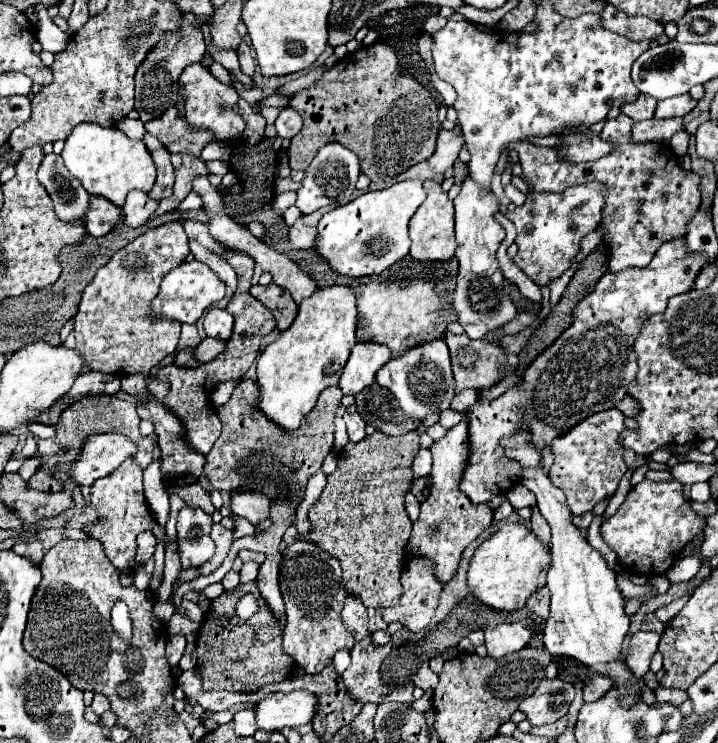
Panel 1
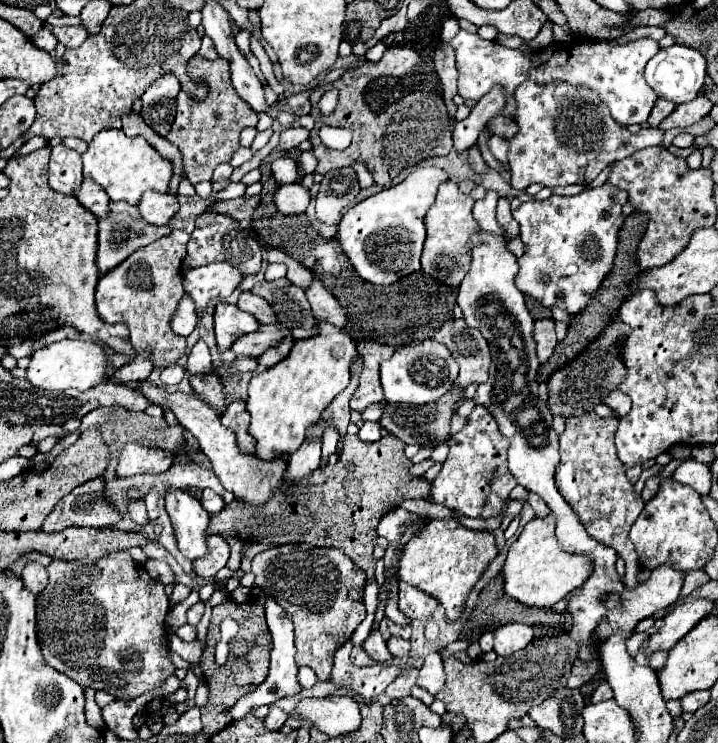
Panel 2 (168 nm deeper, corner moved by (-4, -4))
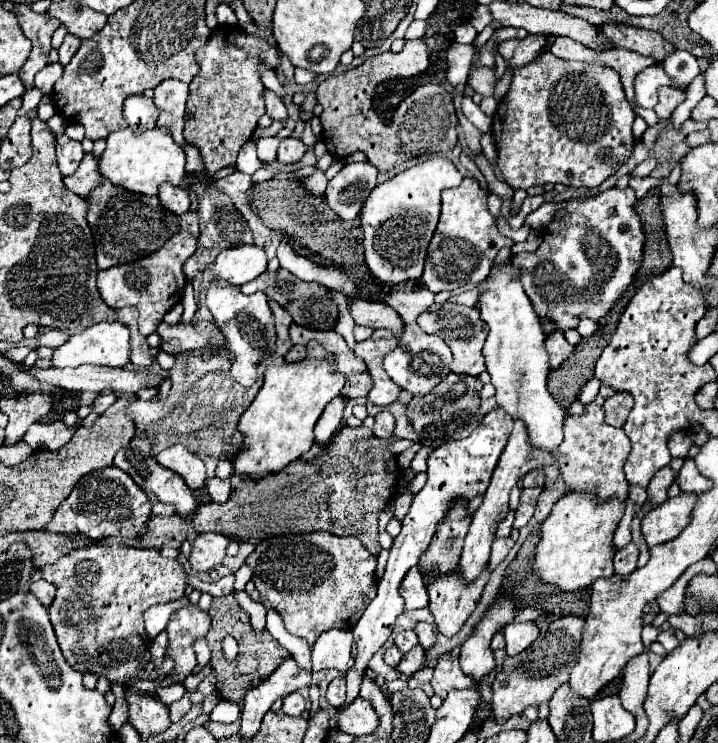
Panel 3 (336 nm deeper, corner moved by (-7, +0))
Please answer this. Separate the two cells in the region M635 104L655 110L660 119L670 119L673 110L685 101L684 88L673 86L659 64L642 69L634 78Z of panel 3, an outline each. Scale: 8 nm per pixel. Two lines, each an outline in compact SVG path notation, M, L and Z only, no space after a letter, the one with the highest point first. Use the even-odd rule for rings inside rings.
M659 64L642 69L634 78L635 104L639 108L654 110L658 103L658 90L661 86L673 86Z
M661 86L658 90L658 103L654 110L660 119L670 119L673 110L678 108L685 101L686 93L684 88L677 86Z

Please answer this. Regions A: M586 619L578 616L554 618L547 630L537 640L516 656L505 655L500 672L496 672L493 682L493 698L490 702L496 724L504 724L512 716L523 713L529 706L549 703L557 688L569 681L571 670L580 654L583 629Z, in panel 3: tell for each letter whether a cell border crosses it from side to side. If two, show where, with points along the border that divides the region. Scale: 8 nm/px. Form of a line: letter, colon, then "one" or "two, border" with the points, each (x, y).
A: one

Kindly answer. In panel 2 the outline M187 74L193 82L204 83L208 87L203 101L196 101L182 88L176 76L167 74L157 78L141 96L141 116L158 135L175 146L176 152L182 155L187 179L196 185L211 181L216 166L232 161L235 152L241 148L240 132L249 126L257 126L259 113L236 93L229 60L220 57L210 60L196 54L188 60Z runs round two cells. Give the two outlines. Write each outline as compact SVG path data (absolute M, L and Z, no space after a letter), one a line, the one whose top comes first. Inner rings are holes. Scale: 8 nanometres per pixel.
M198 54L188 60L187 74L196 83L208 87L207 97L196 101L191 93L181 88L176 97L177 112L170 133L165 136L182 155L183 170L192 185L211 181L216 166L230 163L235 152L241 148L240 132L249 126L257 126L259 113L252 110L238 94L231 80L229 60L217 57L214 60Z
M167 74L157 78L141 96L141 116L160 136L170 133L177 112L176 97L181 88L178 78Z

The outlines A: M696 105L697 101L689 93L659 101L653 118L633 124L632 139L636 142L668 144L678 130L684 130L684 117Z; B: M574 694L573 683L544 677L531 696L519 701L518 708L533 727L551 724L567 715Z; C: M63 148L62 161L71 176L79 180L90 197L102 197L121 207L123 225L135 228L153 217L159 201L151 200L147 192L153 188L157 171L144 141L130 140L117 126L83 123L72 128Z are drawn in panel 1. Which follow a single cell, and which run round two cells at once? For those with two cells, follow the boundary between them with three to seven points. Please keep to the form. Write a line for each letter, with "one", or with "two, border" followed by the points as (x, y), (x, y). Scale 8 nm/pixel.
A: two, border (654, 117), (669, 118), (683, 117)
B: one
C: two, border (146, 193), (138, 189), (132, 189), (125, 196), (121, 207)

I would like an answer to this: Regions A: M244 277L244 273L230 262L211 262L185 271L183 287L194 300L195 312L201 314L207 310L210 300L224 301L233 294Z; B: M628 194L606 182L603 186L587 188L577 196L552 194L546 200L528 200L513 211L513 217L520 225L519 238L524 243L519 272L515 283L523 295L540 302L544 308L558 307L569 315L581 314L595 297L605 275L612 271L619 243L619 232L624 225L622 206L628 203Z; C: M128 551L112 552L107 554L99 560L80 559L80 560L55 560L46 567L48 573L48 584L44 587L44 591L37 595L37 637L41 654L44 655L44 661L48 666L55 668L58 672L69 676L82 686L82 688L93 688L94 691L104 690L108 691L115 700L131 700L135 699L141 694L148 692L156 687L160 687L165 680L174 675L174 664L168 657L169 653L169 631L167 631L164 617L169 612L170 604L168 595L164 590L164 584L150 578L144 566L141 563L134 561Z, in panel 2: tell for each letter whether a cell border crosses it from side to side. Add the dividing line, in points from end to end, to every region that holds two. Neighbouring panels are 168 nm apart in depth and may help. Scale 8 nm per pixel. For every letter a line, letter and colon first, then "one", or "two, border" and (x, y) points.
A: one
B: one
C: one

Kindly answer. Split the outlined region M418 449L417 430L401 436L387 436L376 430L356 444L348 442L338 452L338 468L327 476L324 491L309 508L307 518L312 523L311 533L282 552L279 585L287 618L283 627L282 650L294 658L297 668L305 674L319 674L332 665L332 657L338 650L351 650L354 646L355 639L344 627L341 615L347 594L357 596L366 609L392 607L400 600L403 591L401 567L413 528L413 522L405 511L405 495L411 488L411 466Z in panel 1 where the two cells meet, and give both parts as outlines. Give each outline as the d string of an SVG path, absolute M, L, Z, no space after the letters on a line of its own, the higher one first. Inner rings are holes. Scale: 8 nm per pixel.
M376 430L374 434L368 434L356 444L348 442L342 451L338 452L338 468L327 476L328 483L324 491L309 508L307 518L312 523L312 529L304 539L314 542L340 561L347 594L357 596L366 609L392 607L402 595L401 567L413 528L413 522L405 511L405 495L411 488L411 466L418 449L420 444L417 430L411 430L401 436L387 436Z
M299 538L285 549L279 566L279 585L287 618L287 623L283 627L282 650L294 658L297 668L302 669L305 674L319 674L325 667L332 665L332 657L338 650L351 650L355 643L352 633L346 630L342 622L341 613L347 595L342 579L342 567L337 558L304 538Z

